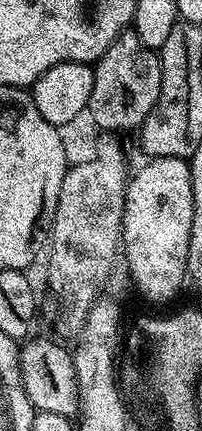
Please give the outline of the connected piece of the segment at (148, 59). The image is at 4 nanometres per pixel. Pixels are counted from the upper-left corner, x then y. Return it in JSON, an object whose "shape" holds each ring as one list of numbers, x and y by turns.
{"shape":[[124,30,105,50,105,54,94,61,95,81,93,94,87,103,96,125,104,133,131,132,142,128,145,118,154,110,161,94,161,62,159,52,147,48,133,30]]}

